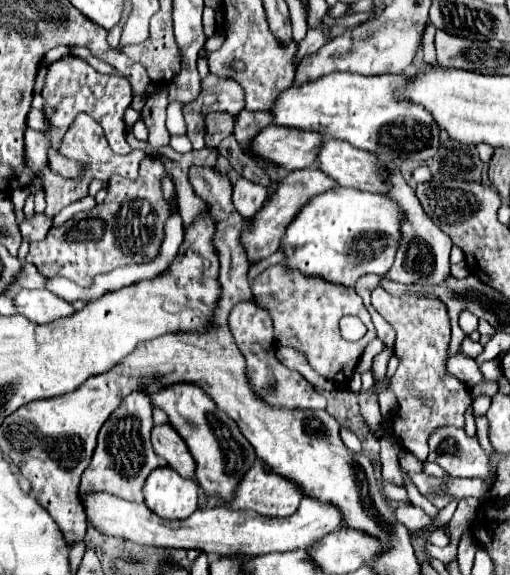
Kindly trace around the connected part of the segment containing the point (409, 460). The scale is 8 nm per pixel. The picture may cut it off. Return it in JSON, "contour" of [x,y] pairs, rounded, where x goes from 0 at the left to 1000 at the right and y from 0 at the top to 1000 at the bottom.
{"contour":[[[788,784],[782,791],[784,809],[802,823],[827,821],[827,805],[808,788],[800,784]]]}

